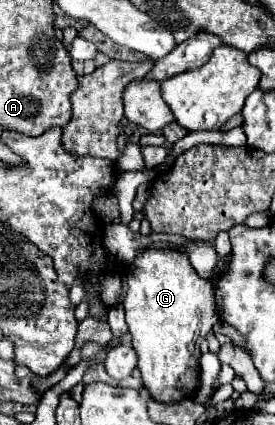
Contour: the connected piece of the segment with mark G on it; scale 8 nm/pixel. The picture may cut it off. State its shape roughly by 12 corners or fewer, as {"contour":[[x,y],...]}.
{"contour":[[148,247],[122,301],[156,401],[198,387],[214,287],[178,247]]}

